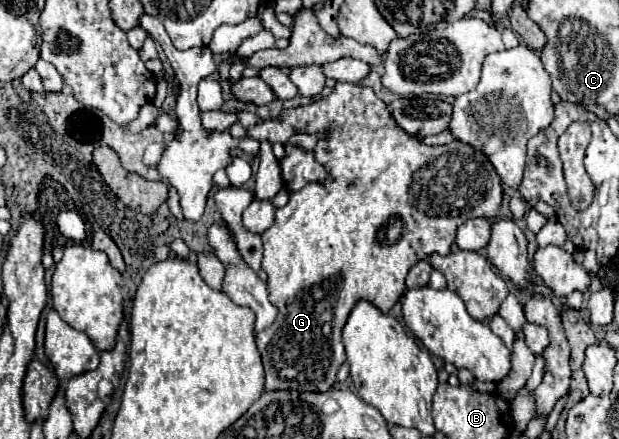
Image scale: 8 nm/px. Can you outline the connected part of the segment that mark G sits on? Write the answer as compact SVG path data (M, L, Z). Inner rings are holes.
M337 83L329 97L323 97L323 99L319 99L319 101L315 101L311 105L305 105L305 107L295 107L295 109L283 111L277 119L247 127L247 137L257 139L257 141L267 139L267 141L275 143L275 141L283 141L283 135L293 135L295 129L307 131L307 133L321 133L325 127L333 127L333 135L331 135L329 141L319 141L313 151L315 151L317 161L331 173L333 183L329 183L329 185L305 185L301 191L291 193L289 203L285 207L277 209L275 223L261 235L263 237L263 247L265 247L261 267L267 273L269 301L279 309L279 315L277 315L275 323L271 327L267 327L265 331L255 335L255 343L257 343L257 349L261 353L263 367L265 367L265 391L291 389L291 391L299 391L299 393L303 393L303 391L325 393L325 391L333 389L335 383L337 383L337 369L345 361L345 349L343 349L343 341L341 341L341 331L343 331L343 325L347 323L347 317L349 317L351 309L355 307L355 303L365 299L365 301L371 301L379 311L387 313L399 301L401 293L405 291L405 275L417 261L429 257L431 253L447 255L451 251L451 247L453 247L455 231L457 231L457 227L463 221L467 221L471 217L487 217L487 219L497 217L499 215L499 207L501 207L501 197L503 197L501 179L497 177L493 165L487 161L487 157L481 151L477 151L477 149L473 149L473 147L469 147L465 143L459 143L459 141L453 141L453 143L447 143L447 145L441 145L441 147L427 147L427 145L419 143L417 139L407 135L395 123L395 119L387 111L387 105L371 89L357 87L353 83Z

